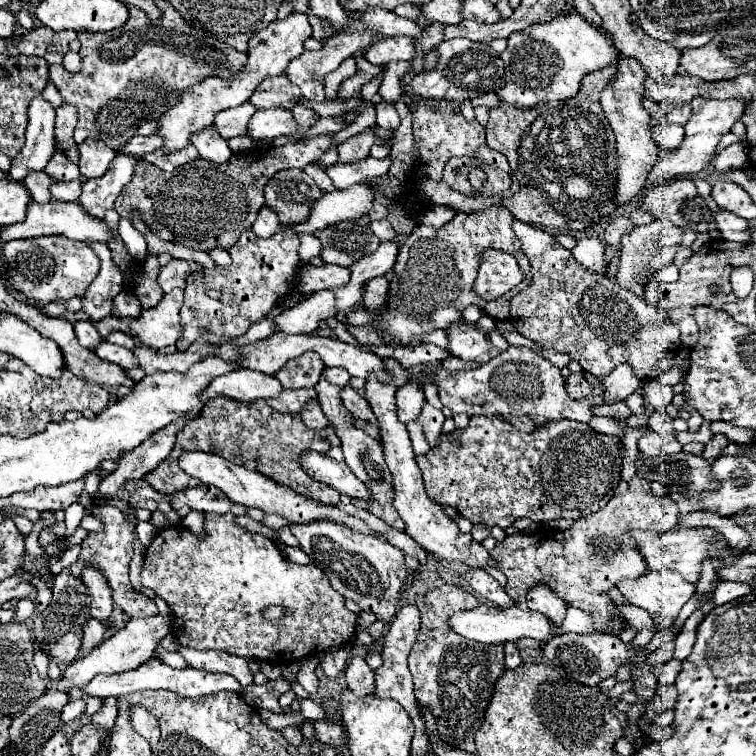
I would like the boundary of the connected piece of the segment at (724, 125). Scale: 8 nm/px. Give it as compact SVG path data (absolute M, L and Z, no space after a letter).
M693 99L691 103L693 115L685 125L685 139L679 149L673 151L661 151L657 157L657 163L649 175L649 185L663 185L669 183L681 175L695 175L699 173L709 159L715 153L715 147L719 139L731 131L731 125L741 119L743 115L743 101L741 99L727 99L727 101L715 101L715 99Z

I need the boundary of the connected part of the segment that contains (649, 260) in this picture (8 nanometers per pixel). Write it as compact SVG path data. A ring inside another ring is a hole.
M653 219L649 225L637 225L633 231L625 233L621 237L621 263L617 271L617 283L621 287L631 287L631 283L637 279L635 275L645 275L645 267L653 265L653 261L673 263L673 251L679 249L681 235L683 231L669 219Z

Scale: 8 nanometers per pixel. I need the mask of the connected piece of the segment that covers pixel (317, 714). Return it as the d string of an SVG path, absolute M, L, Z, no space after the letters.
M310 698L302 699L298 710L306 720L321 720L324 711L317 702Z

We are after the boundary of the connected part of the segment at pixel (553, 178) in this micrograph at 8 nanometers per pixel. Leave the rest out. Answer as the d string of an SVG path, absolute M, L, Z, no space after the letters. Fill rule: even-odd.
M615 63L587 73L581 81L581 89L573 99L565 103L551 103L551 107L539 105L533 109L517 109L509 103L501 103L497 109L491 109L487 131L487 145L509 159L513 177L519 181L519 191L511 197L505 197L501 203L515 215L515 219L543 229L561 229L561 231L581 231L589 225L599 223L603 217L611 215L617 209L615 203L615 139L609 127L609 121L603 115L599 105L599 93L613 79Z

